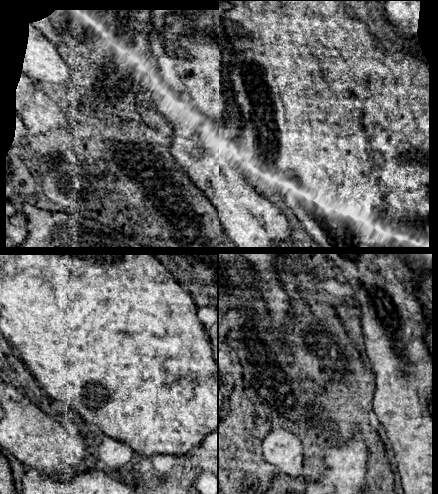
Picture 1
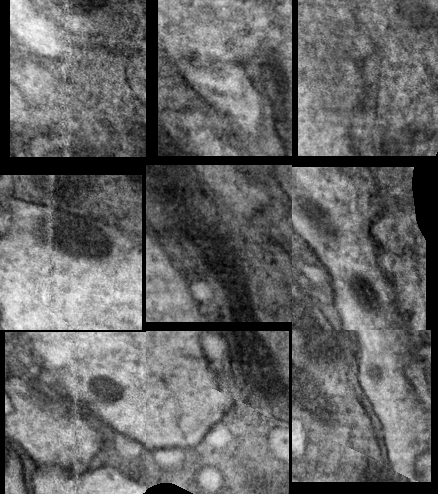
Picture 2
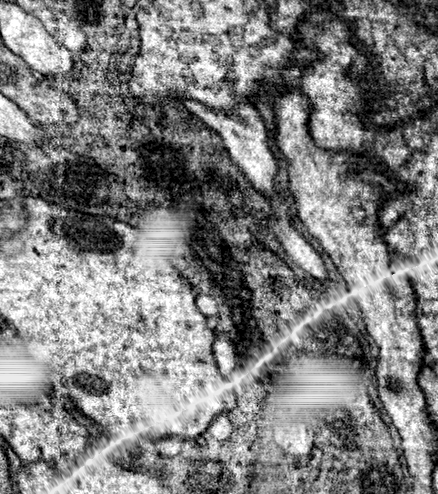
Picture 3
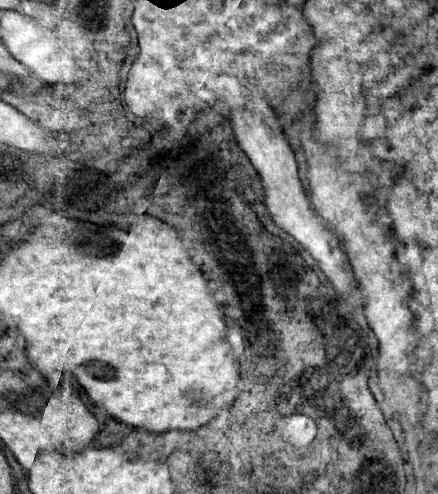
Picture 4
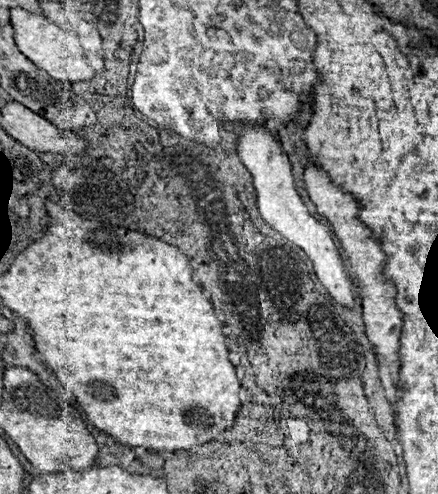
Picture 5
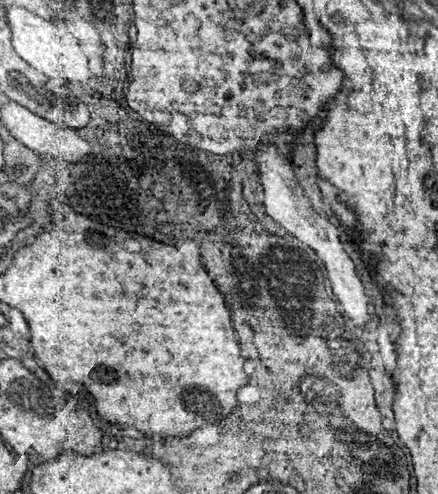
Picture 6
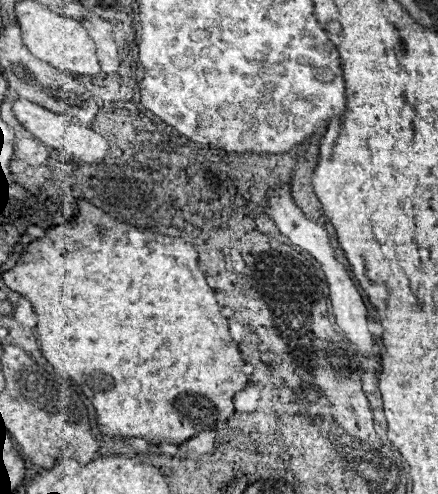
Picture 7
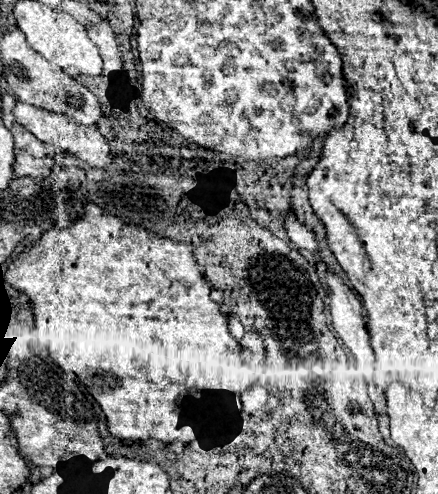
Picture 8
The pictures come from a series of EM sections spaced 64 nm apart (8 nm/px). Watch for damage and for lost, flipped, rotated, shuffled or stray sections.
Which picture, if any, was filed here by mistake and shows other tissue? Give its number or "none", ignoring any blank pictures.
none

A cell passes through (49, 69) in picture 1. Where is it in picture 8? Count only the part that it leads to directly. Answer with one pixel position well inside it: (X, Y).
(58, 37)

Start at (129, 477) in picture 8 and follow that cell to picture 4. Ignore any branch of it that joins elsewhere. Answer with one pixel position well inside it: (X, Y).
(99, 486)

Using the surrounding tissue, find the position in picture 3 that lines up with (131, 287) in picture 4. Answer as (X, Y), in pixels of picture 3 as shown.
(122, 301)

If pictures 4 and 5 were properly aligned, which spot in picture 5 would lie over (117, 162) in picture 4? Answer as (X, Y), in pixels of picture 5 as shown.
(124, 160)

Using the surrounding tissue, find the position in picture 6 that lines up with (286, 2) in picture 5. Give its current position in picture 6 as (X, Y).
(284, 18)

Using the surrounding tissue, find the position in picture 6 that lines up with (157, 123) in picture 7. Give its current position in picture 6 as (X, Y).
(152, 130)

